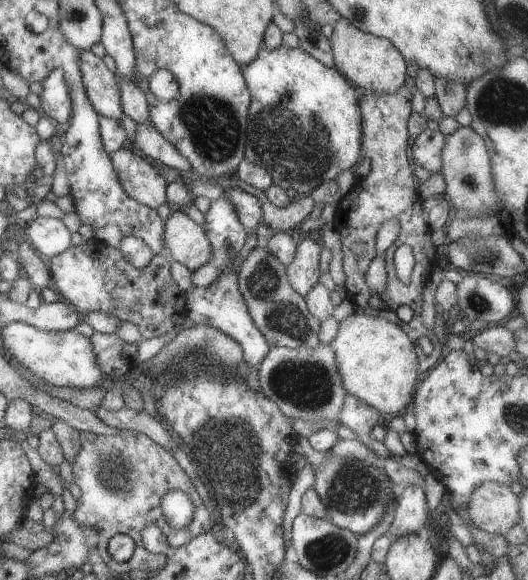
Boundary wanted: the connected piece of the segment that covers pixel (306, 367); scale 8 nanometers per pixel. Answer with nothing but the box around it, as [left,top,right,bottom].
[256,343,347,421]

